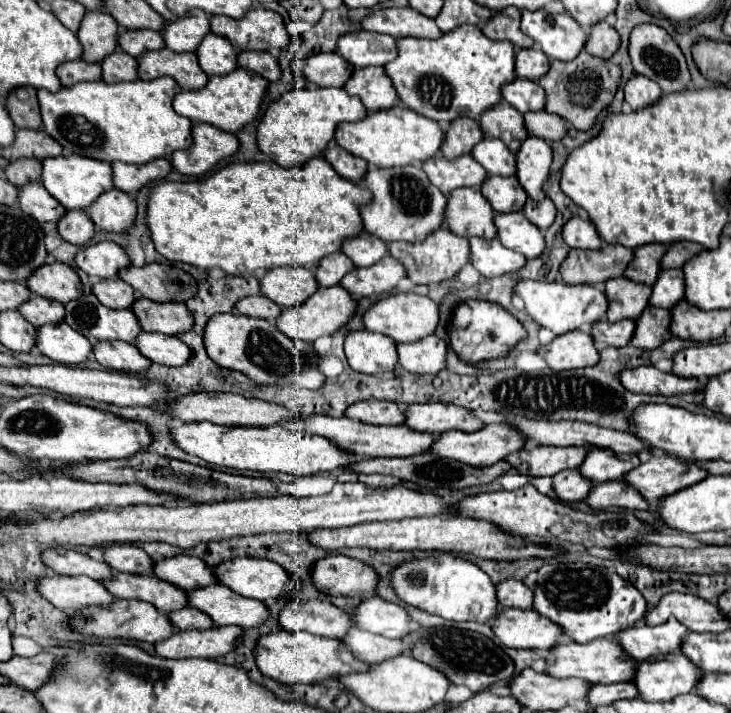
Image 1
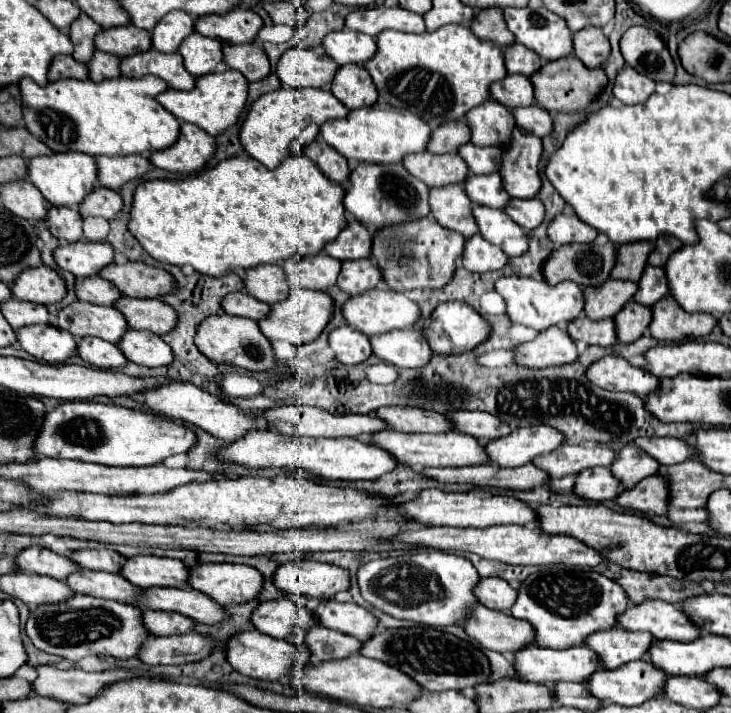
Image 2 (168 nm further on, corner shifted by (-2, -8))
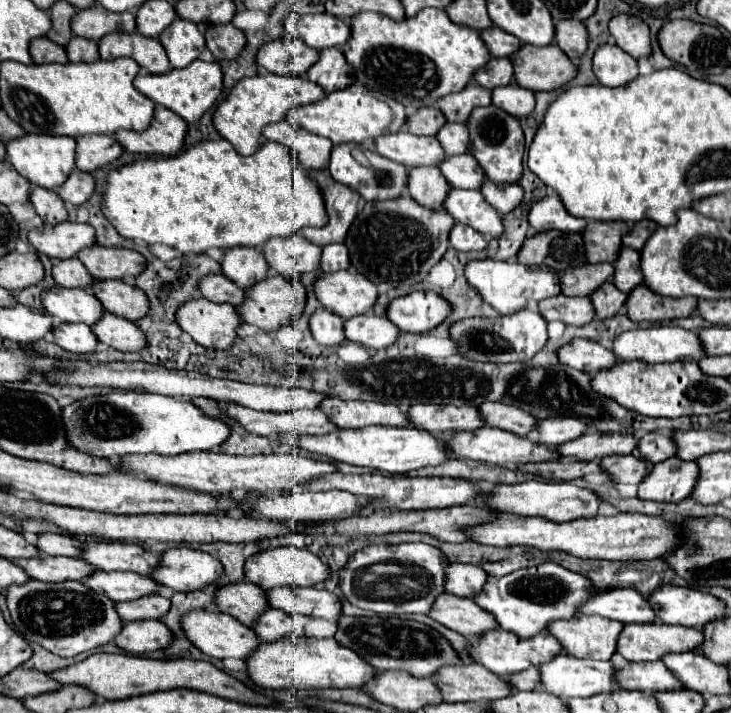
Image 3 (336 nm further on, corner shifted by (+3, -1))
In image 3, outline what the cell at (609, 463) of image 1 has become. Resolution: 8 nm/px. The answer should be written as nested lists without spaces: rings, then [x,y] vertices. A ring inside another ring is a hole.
[[[646,433],[644,437],[638,439],[636,455],[638,455],[638,459],[648,461],[650,465],[656,465],[656,463],[666,461],[674,455],[674,443],[670,441],[668,435]]]

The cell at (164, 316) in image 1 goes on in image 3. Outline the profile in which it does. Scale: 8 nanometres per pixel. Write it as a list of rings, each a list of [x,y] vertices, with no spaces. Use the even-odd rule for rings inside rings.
[[[96,281],[92,293],[108,313],[128,321],[138,321],[150,311],[146,293],[124,281]]]

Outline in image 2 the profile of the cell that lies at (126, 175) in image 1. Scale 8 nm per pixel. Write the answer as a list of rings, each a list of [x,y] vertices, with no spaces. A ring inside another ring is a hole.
[[[135,154],[135,156],[97,156],[97,180],[101,186],[111,188],[111,190],[119,190],[125,182],[143,176],[149,168],[151,162],[147,160],[147,156]]]

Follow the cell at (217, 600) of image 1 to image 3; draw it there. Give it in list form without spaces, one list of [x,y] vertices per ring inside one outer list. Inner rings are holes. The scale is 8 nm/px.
[[[94,573],[86,579],[86,585],[96,593],[110,597],[112,601],[134,601],[146,595],[156,595],[162,591],[162,585],[152,577],[142,577],[138,573]]]

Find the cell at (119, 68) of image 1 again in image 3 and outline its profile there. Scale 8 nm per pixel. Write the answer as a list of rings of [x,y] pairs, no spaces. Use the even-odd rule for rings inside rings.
[[[72,37],[70,45],[66,47],[66,53],[72,63],[94,63],[100,61],[98,43],[84,39],[84,37]]]

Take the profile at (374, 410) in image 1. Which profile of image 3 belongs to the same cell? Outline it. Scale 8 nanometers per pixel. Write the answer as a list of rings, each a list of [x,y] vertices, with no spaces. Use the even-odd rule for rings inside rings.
[[[412,405],[408,409],[408,421],[416,429],[424,429],[434,435],[450,431],[470,431],[482,427],[482,419],[476,407],[452,407],[452,405]]]

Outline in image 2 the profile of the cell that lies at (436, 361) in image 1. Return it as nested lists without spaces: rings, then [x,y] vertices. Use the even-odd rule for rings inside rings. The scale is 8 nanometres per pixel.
[[[415,328],[385,332],[383,336],[371,336],[373,354],[399,368],[419,368],[431,358],[431,348],[425,336]]]

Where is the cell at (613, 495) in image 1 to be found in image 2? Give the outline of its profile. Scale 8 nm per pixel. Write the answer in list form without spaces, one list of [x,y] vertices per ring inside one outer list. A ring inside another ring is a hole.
[[[647,476],[635,488],[623,490],[617,496],[617,504],[623,508],[665,514],[669,508],[669,484],[665,476]]]

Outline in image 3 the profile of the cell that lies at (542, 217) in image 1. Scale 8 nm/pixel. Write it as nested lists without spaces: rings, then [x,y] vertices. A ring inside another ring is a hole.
[[[486,181],[482,185],[482,195],[500,215],[506,215],[522,203],[524,189],[520,185],[494,185],[492,181]]]

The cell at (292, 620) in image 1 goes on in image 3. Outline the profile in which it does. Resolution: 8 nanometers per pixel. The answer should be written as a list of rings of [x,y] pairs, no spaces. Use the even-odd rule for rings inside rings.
[[[254,583],[226,585],[218,589],[216,605],[222,613],[230,613],[246,627],[254,627],[258,617],[270,609],[266,591]]]

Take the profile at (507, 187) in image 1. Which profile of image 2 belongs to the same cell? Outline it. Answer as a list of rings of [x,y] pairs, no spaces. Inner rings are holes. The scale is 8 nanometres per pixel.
[[[491,172],[487,176],[469,174],[465,180],[465,194],[475,204],[489,206],[489,208],[503,208],[509,200],[509,196],[501,184],[501,176],[497,172]]]

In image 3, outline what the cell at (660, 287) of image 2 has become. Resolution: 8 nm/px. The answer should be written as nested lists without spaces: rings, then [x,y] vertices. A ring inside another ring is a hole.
[[[622,247],[622,253],[618,255],[618,261],[614,263],[614,285],[622,289],[624,293],[630,293],[634,287],[644,283],[642,269],[640,269],[640,253],[630,247]]]

